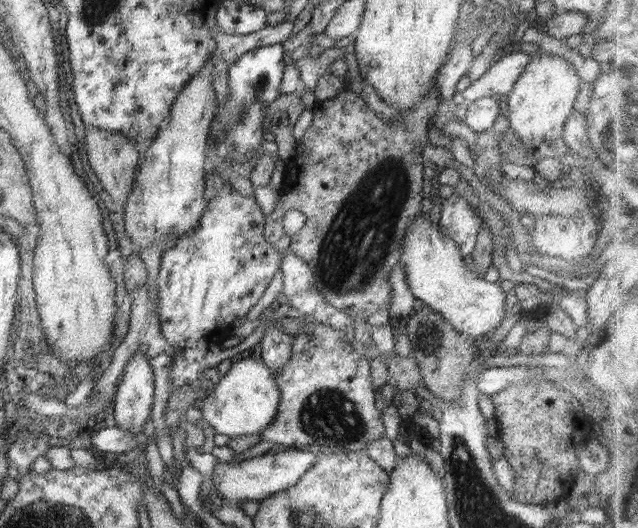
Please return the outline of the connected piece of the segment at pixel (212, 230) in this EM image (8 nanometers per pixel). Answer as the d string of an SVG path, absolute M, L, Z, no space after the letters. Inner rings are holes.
M225 186L216 197L208 199L204 213L198 220L198 227L184 234L171 249L162 254L156 283L158 288L158 317L161 320L160 331L174 348L170 394L182 384L189 383L198 387L198 378L207 367L217 365L227 358L227 352L221 343L232 335L235 320L246 316L249 310L259 302L263 292L273 280L280 268L281 255L263 235L263 225L267 216L253 197L244 197L233 186Z

